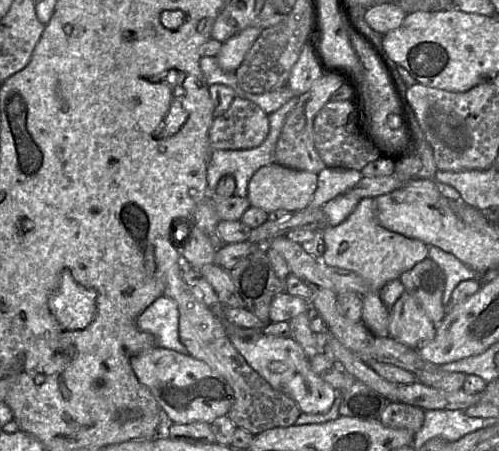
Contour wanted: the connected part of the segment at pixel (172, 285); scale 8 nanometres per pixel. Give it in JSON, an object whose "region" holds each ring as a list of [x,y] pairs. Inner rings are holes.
{"region":[[[182,258],[181,262],[176,262],[167,269],[163,295],[174,299],[177,303],[179,340],[186,347],[188,354],[205,362],[211,369],[223,376],[231,386],[234,397],[226,415],[237,427],[253,435],[271,428],[294,425],[301,413],[296,402],[283,392],[274,389],[250,367],[229,340],[221,317],[200,301],[185,283],[181,276],[182,269]]]}

